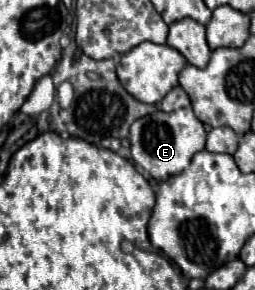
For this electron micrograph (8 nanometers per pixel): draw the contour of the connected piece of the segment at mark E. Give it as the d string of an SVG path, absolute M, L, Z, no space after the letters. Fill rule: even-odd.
M179 108L175 112L157 110L149 116L139 118L131 126L131 134L129 134L131 156L155 180L163 182L169 176L175 176L187 168L187 164L191 162L191 156L205 148L205 136L207 132L191 108Z

